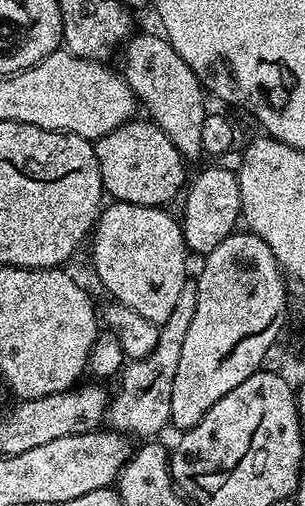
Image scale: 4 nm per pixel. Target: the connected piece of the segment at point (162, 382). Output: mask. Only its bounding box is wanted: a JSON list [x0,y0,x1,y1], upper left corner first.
[107,278,198,440]

